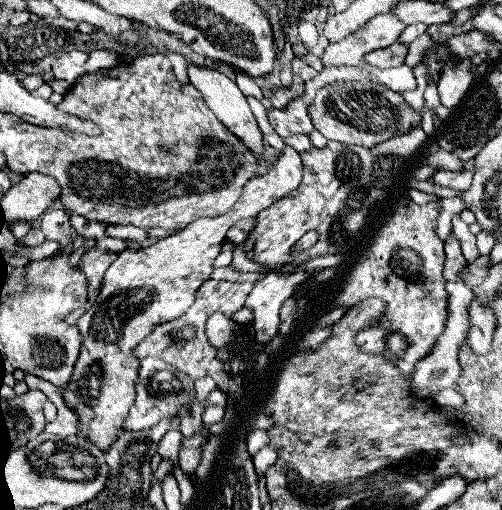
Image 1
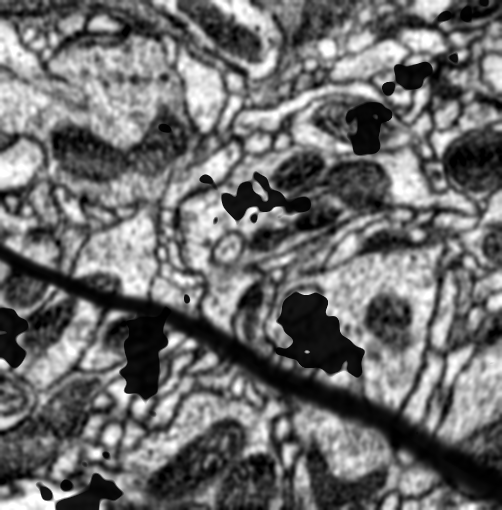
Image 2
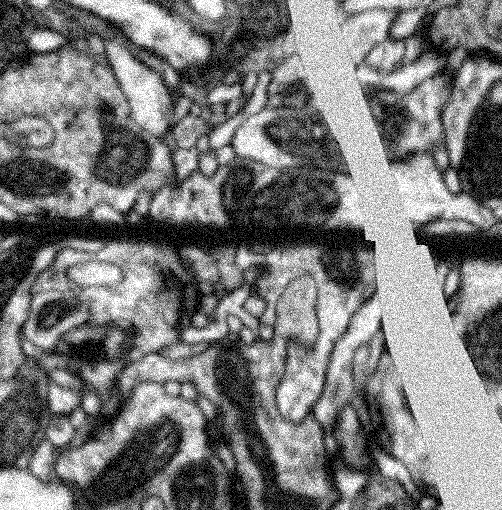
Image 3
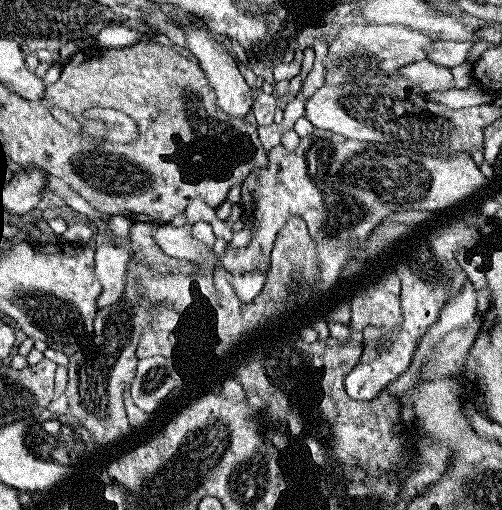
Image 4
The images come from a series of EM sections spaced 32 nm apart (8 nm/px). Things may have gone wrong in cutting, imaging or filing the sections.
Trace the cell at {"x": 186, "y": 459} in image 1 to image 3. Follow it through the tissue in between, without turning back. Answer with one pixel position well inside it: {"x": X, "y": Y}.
{"x": 92, "y": 401}

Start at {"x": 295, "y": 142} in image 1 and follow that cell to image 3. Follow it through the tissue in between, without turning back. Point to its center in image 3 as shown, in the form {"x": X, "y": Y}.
{"x": 207, "y": 161}

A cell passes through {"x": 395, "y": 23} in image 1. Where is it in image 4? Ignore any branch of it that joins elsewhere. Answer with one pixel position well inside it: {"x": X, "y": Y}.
{"x": 363, "y": 55}

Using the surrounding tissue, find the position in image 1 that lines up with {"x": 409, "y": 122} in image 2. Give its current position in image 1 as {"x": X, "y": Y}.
{"x": 418, "y": 101}

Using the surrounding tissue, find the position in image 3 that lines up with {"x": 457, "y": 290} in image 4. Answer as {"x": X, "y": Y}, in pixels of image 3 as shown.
{"x": 370, "y": 298}

